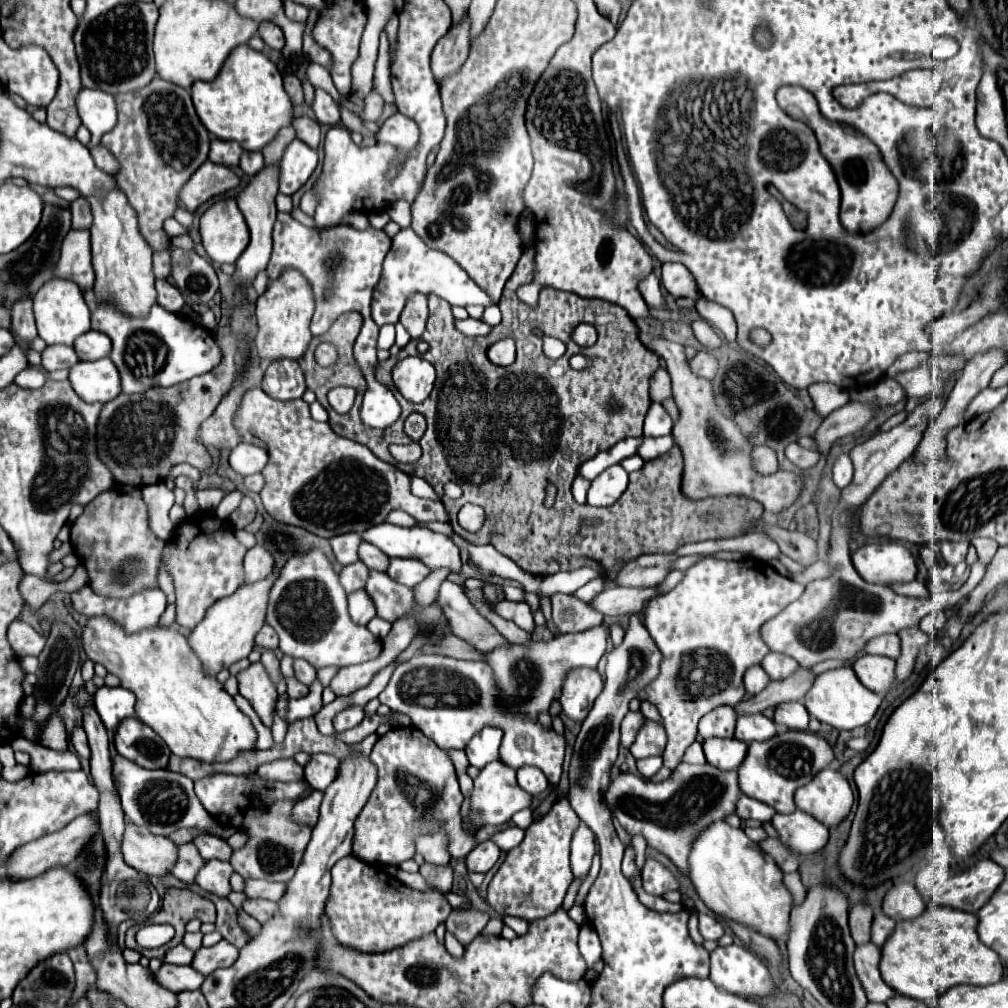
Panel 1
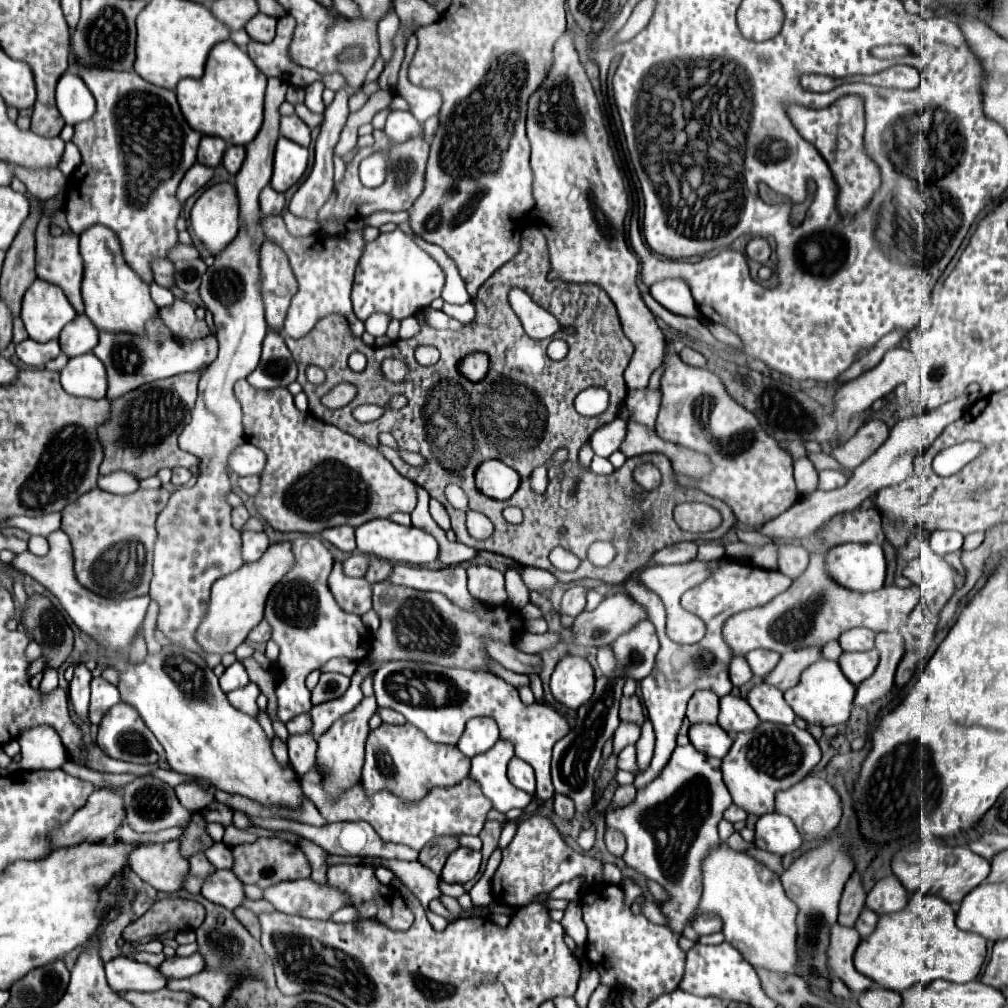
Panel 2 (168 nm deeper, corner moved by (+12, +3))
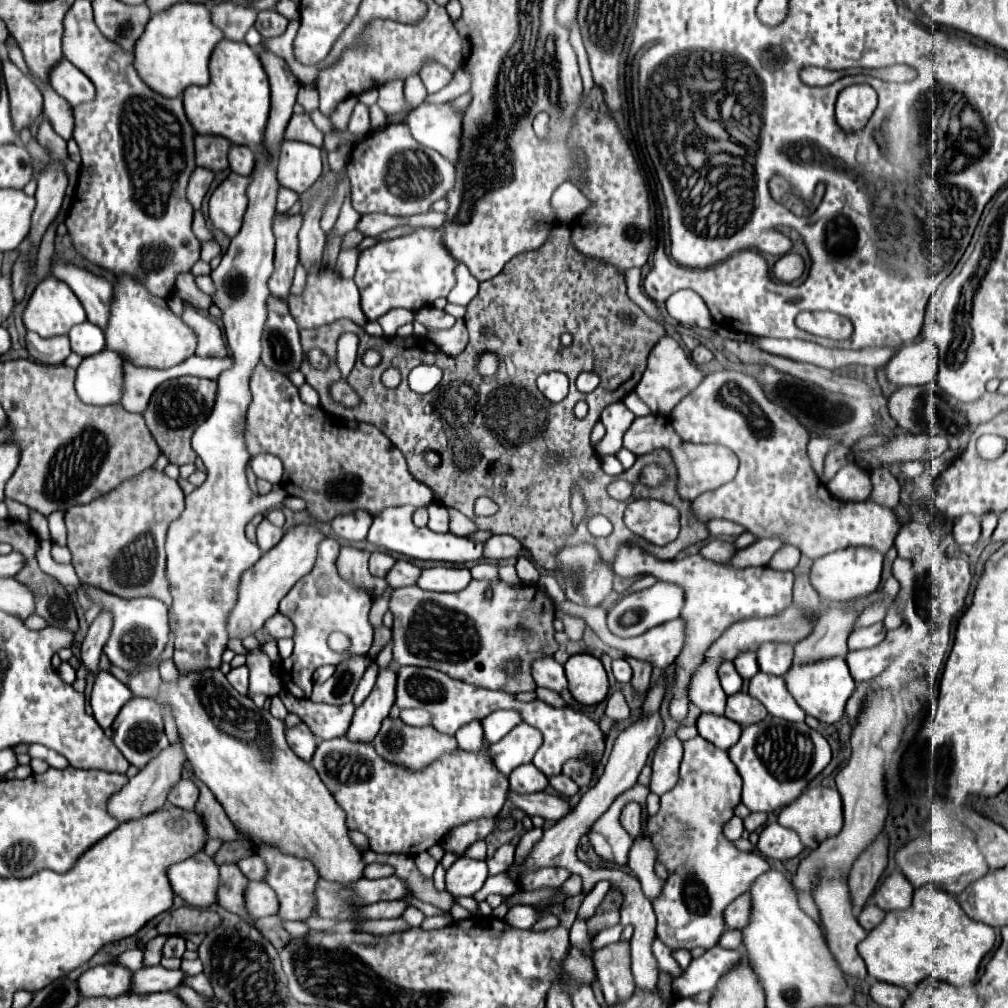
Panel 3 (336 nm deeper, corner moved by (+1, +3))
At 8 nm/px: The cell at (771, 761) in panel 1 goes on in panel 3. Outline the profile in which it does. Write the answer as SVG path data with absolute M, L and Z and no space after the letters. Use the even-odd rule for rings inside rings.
M766 716L762 722L742 730L740 740L728 750L728 756L744 780L742 804L746 804L750 812L774 812L794 802L802 790L830 764L830 746L826 738L806 726L806 722L796 724Z

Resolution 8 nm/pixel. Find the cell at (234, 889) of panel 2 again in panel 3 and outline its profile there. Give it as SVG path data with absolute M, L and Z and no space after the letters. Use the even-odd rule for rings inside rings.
M248 882L244 894L244 908L250 918L272 916L278 912L278 898L266 882Z

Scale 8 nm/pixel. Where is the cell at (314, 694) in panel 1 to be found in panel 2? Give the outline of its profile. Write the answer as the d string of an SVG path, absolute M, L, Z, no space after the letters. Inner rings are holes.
M301 536L293 540L295 568L283 576L283 580L271 590L265 606L265 620L273 628L273 640L279 644L281 654L277 658L277 670L281 674L277 682L279 718L283 722L311 710L311 692L305 686L305 678L311 670L321 668L327 660L343 656L349 660L363 660L369 652L367 628L357 614L349 614L339 608L327 586L331 572L331 552L315 536Z

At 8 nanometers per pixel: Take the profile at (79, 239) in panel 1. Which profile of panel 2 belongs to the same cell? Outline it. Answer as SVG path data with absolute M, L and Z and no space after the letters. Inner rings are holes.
M43 216L37 226L37 278L59 286L77 314L83 314L83 298L81 298L81 280L83 280L83 258L79 254L79 236L51 236L49 234L51 218Z

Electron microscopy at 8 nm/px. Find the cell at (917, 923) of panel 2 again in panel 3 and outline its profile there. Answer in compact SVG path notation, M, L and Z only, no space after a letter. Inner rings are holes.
M928 884L914 892L914 902L908 910L888 912L882 924L868 932L858 944L858 952L872 978L898 984L912 992L916 984L928 976L950 982L952 986L974 984L980 964L992 950L994 940L994 930L970 920L952 894Z

